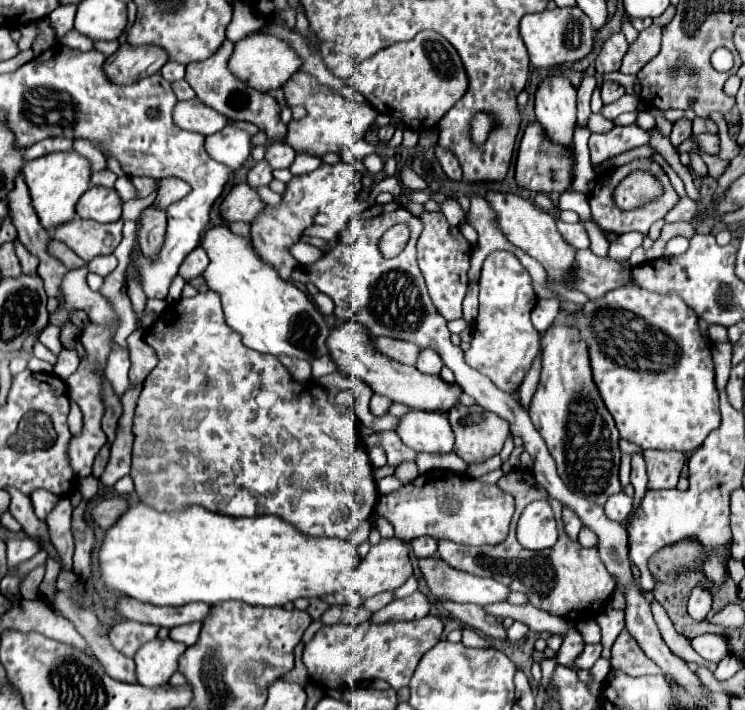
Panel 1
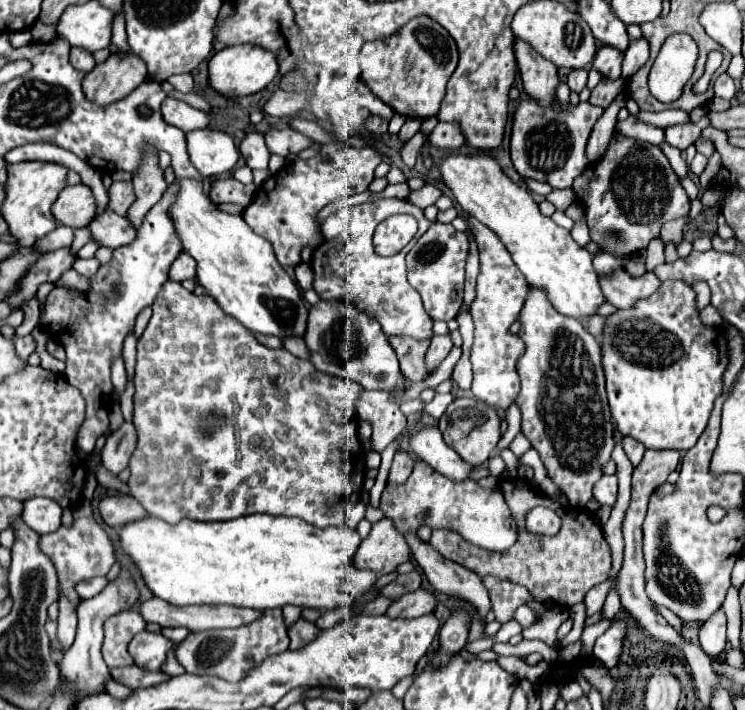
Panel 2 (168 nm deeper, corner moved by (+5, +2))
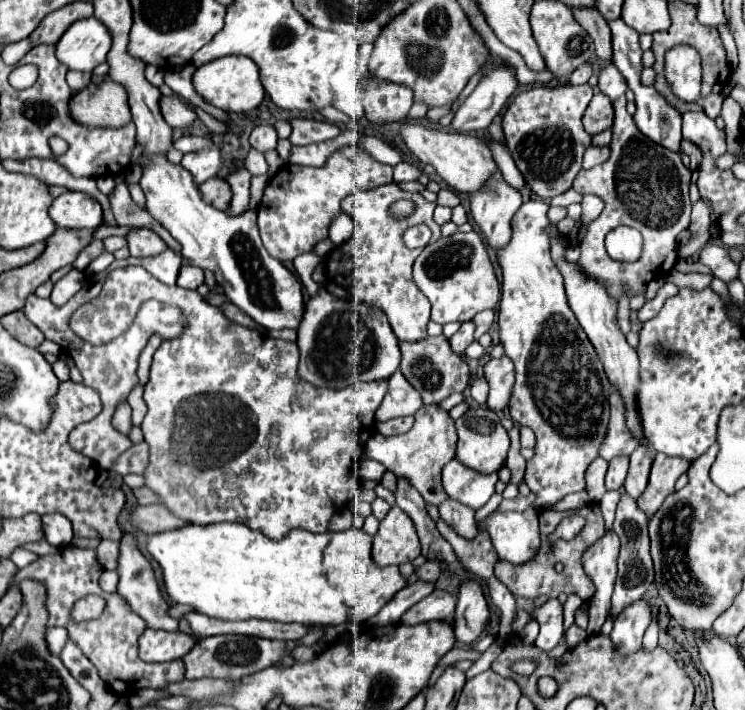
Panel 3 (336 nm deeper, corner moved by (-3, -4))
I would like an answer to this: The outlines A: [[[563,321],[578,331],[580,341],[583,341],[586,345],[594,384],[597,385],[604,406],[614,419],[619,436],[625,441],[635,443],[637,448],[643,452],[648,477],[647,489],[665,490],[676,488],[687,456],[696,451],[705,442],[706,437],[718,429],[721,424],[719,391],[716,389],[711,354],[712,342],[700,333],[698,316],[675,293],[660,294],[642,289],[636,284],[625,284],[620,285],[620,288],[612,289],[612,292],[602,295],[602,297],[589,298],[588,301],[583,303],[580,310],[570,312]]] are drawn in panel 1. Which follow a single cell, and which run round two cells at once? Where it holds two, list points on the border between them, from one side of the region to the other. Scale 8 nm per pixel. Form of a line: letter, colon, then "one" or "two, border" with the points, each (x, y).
A: two, border (642, 451), (646, 448), (666, 449), (681, 451), (686, 456)

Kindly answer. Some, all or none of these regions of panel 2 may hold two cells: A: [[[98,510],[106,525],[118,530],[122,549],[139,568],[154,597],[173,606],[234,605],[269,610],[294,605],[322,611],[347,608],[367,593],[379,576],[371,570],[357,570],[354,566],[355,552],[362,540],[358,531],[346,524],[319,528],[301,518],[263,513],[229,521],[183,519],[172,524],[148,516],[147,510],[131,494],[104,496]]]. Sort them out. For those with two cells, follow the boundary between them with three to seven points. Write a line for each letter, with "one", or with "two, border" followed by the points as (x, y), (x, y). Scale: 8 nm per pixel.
A: two, border (148, 516), (127, 522), (117, 529)

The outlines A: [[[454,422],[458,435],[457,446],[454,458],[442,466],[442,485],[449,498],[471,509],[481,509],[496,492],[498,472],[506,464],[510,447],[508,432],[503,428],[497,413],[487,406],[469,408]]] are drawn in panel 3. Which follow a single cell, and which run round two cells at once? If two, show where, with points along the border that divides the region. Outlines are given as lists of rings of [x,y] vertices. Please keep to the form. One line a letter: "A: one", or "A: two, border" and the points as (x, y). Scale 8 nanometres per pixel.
A: two, border (454, 458), (456, 457), (463, 464), (479, 472), (497, 472)

